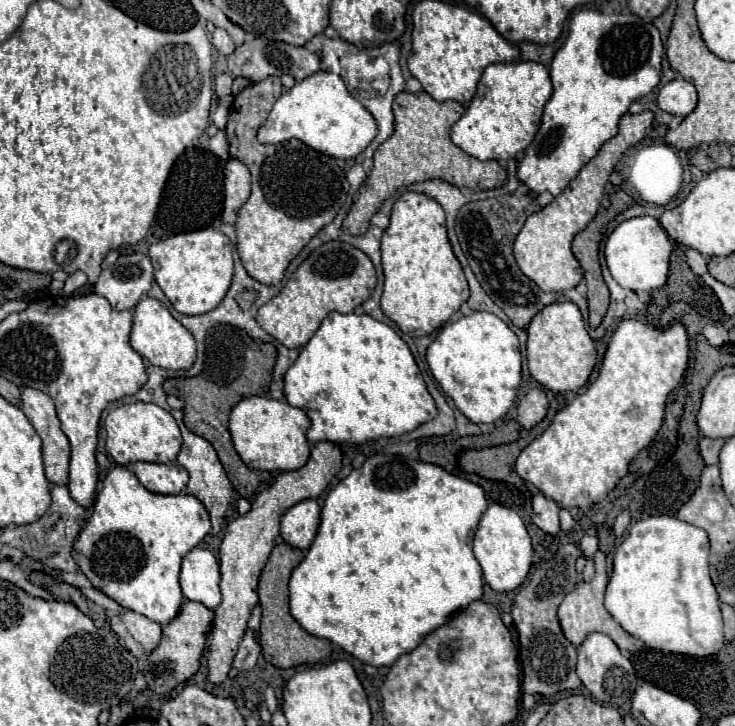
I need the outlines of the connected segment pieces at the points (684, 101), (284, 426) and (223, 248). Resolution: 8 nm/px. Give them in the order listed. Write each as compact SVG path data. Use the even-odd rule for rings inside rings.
M676 78L664 84L656 98L658 108L674 116L688 116L694 110L696 102L696 88L684 78Z
M250 396L240 400L230 412L230 434L234 448L242 462L252 470L298 470L310 458L310 446L306 440L306 430L310 420L304 410L290 406L288 402Z
M204 228L196 232L176 234L152 244L148 256L152 260L154 278L158 286L172 302L174 310L180 314L190 316L206 314L214 310L228 292L234 262L232 262L232 244L222 232Z

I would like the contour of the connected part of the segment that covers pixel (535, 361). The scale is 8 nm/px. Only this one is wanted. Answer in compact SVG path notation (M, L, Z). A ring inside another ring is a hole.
M554 302L544 306L528 324L528 370L534 380L552 392L568 392L582 388L596 364L594 340L584 328L582 314L572 302Z

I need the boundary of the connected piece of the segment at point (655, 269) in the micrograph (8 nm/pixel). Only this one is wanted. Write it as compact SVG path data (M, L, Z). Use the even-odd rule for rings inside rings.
M638 216L620 222L608 236L604 256L612 278L628 290L650 292L662 288L668 276L668 260L674 249L674 241L668 238L666 230L652 216Z

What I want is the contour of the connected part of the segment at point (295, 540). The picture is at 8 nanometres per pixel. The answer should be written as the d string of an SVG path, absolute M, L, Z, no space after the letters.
M302 500L294 504L284 516L280 524L280 536L294 548L306 550L318 530L320 524L320 506L316 500Z

